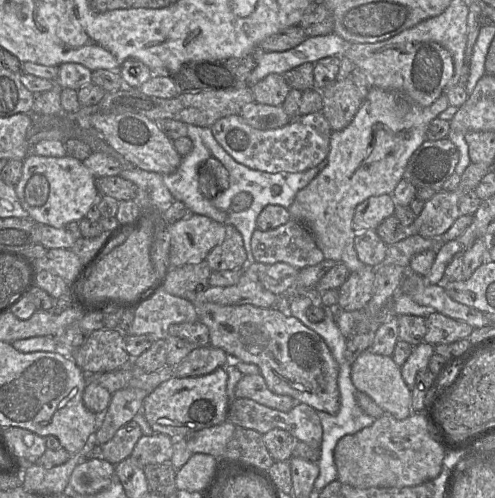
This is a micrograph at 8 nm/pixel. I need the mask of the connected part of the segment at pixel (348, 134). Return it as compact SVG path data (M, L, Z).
M372 87L353 121L345 129L332 132L327 166L306 187L298 191L288 208L290 218L302 223L311 232L325 259L343 263L350 272L365 266L354 247L356 232L352 228L352 221L357 205L371 196L392 195L403 178L410 157L426 140L430 123L449 105L446 94L441 95L430 106L422 107L401 93Z

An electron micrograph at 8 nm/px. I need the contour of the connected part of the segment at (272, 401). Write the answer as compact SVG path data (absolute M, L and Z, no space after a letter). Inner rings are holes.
M243 375L235 387L236 398L248 398L259 404L282 412L288 412L297 402L288 395L278 395L271 392L266 386L262 375Z

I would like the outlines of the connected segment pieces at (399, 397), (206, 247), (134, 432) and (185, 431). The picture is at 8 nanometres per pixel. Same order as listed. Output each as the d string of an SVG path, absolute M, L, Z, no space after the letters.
M368 350L362 352L352 364L351 380L357 391L367 394L384 413L397 420L404 420L412 414L411 391L392 356L374 354Z
M189 214L170 224L168 231L170 264L179 267L205 260L208 253L224 239L225 225L204 215Z
M131 420L121 427L108 442L93 444L91 457L104 459L116 465L131 456L141 436L140 426L134 420Z
M225 367L202 376L173 376L148 394L142 412L155 433L165 434L173 440L219 425L228 419L227 379Z

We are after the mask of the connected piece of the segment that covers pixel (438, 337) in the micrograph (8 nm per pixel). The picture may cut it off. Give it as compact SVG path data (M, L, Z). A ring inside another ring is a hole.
M434 312L425 318L427 331L424 342L437 344L450 344L468 338L473 327L468 323L450 318L439 312Z

